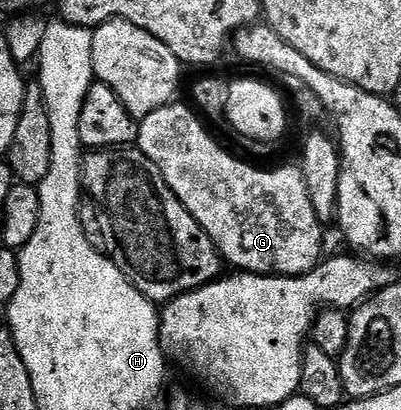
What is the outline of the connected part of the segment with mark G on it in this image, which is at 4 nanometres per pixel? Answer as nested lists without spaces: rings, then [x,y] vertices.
[[[178,104],[160,107],[139,120],[137,148],[160,167],[176,199],[200,223],[223,258],[243,273],[276,277],[301,277],[315,269],[324,257],[324,225],[308,199],[301,168],[257,169],[233,157],[214,142],[203,118],[189,104]]]

